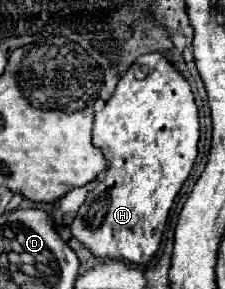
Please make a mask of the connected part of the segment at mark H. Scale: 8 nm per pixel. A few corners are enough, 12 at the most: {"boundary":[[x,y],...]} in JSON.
{"boundary":[[139,57],[95,113],[109,165],[71,223],[149,263],[197,157],[185,77]]}

